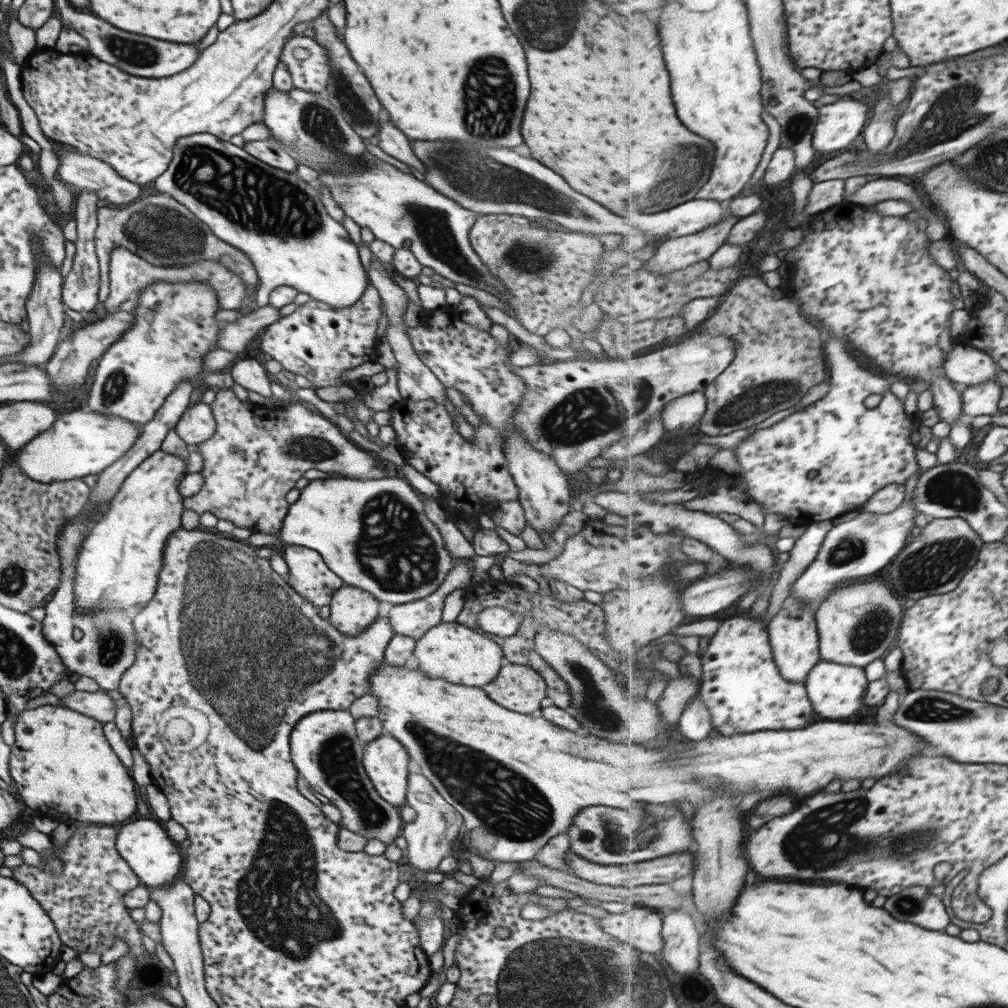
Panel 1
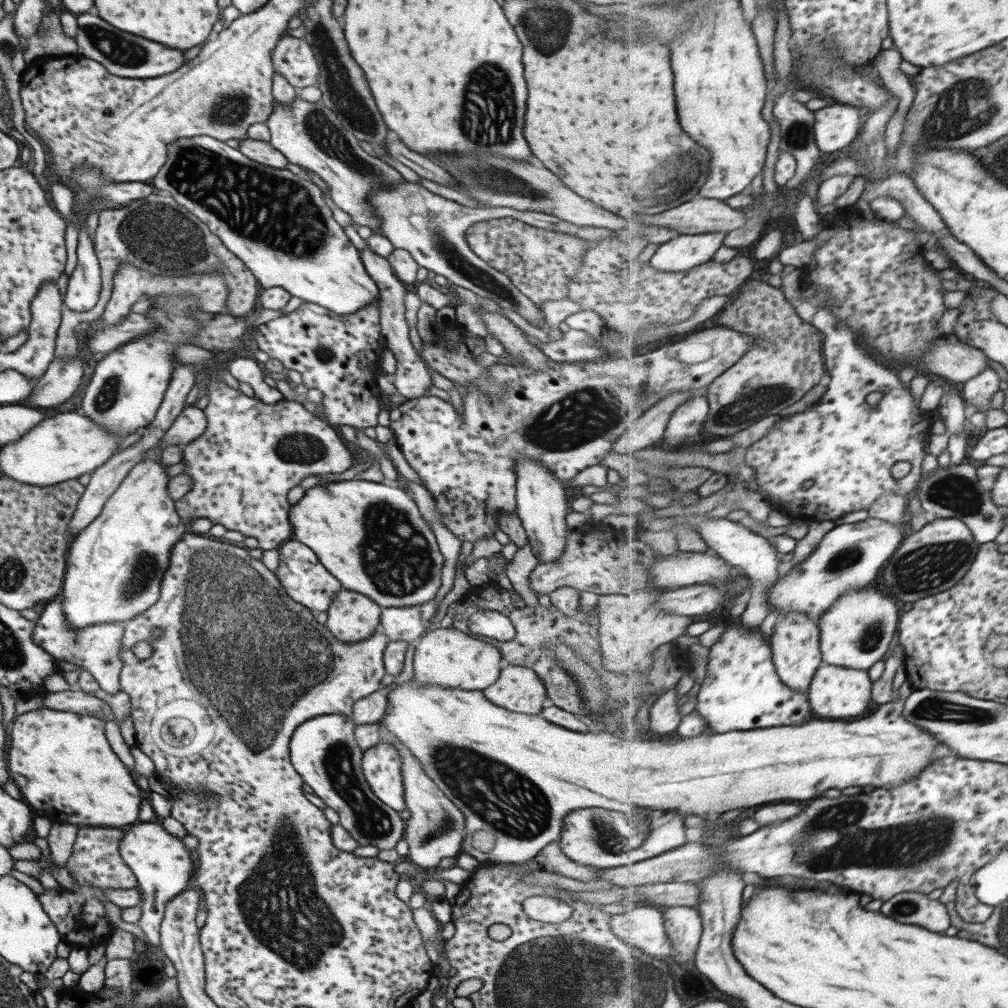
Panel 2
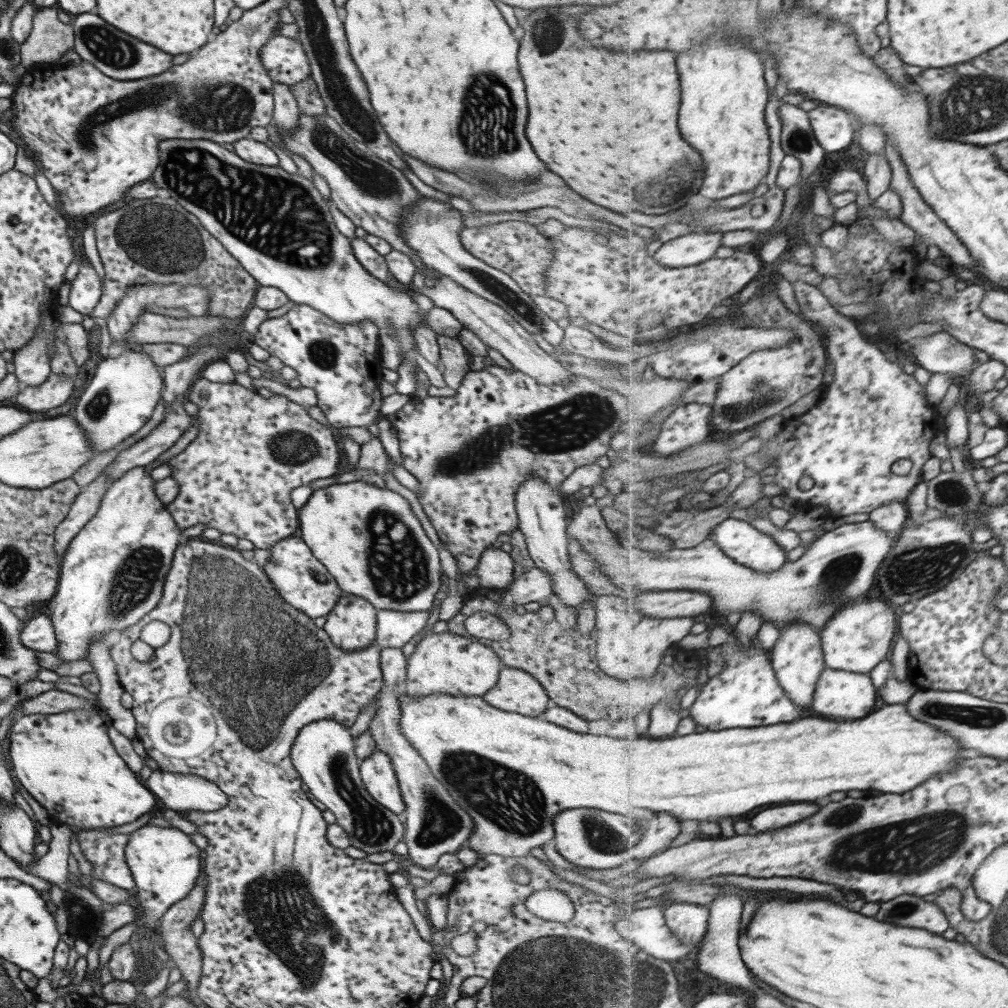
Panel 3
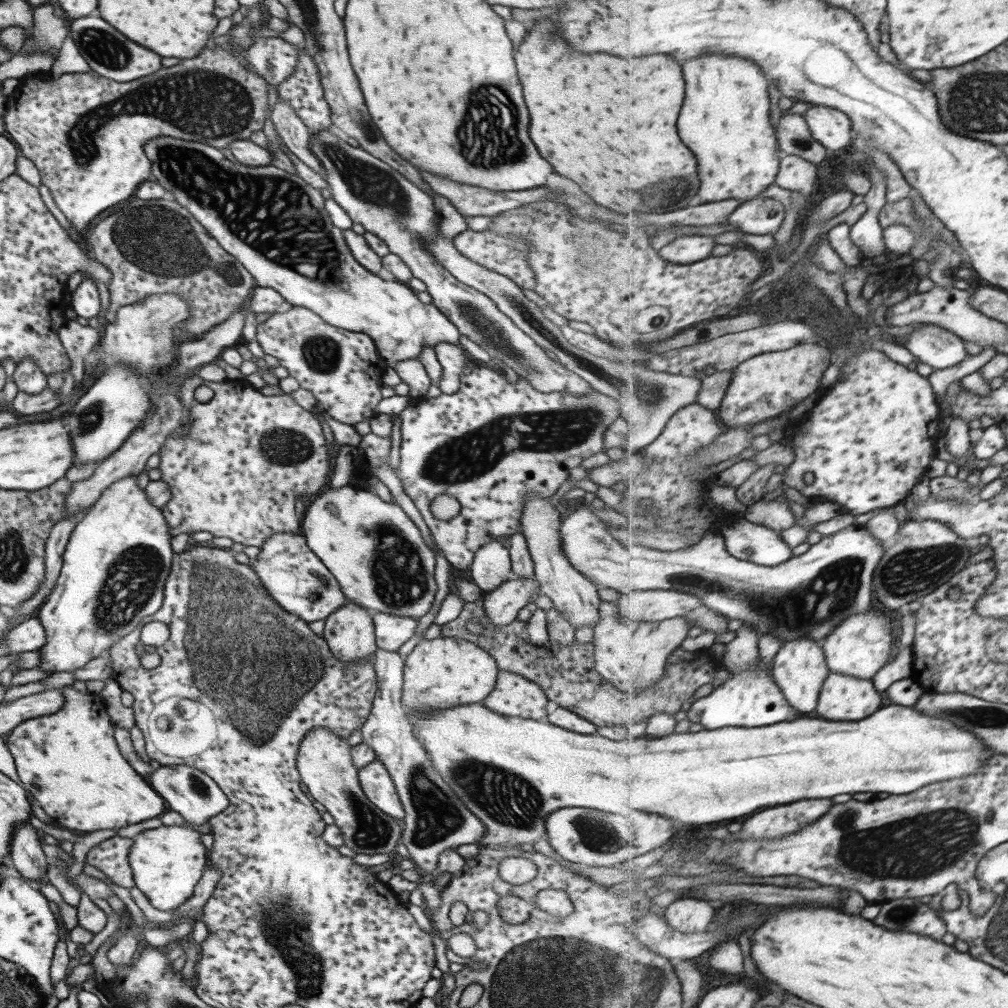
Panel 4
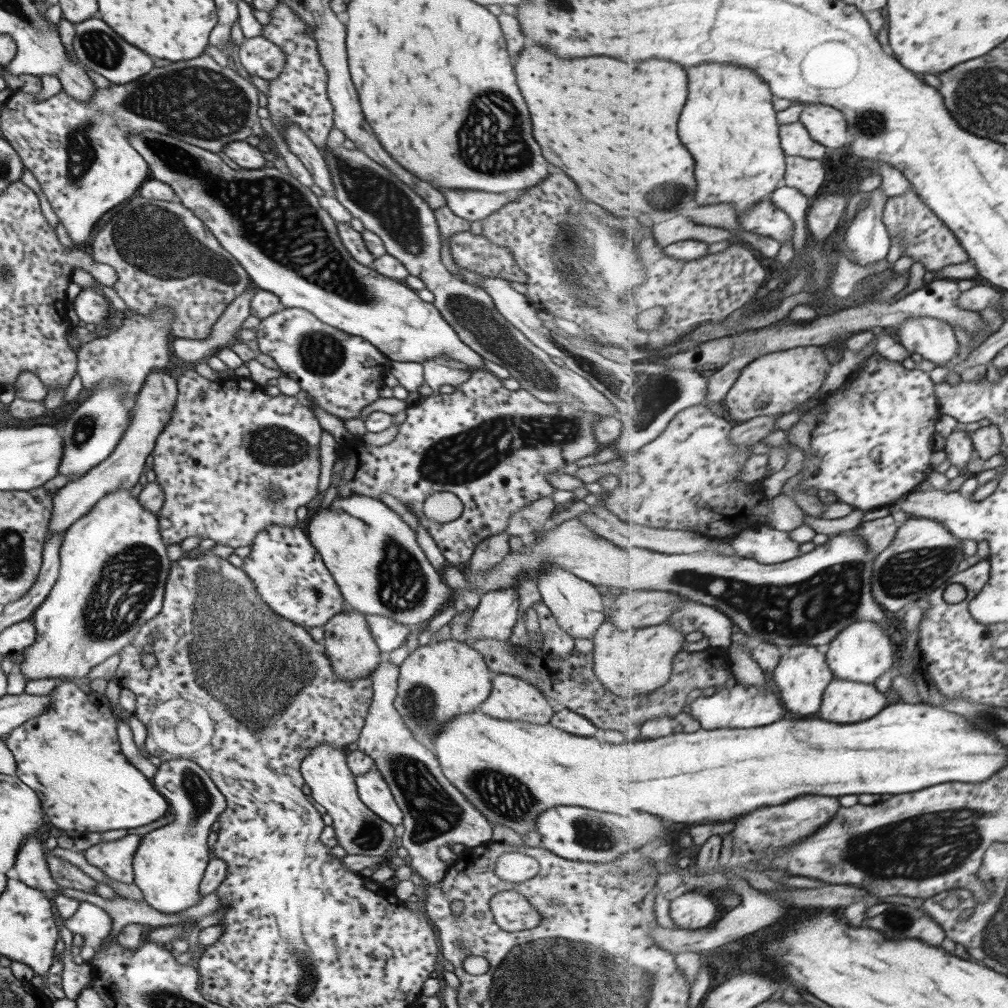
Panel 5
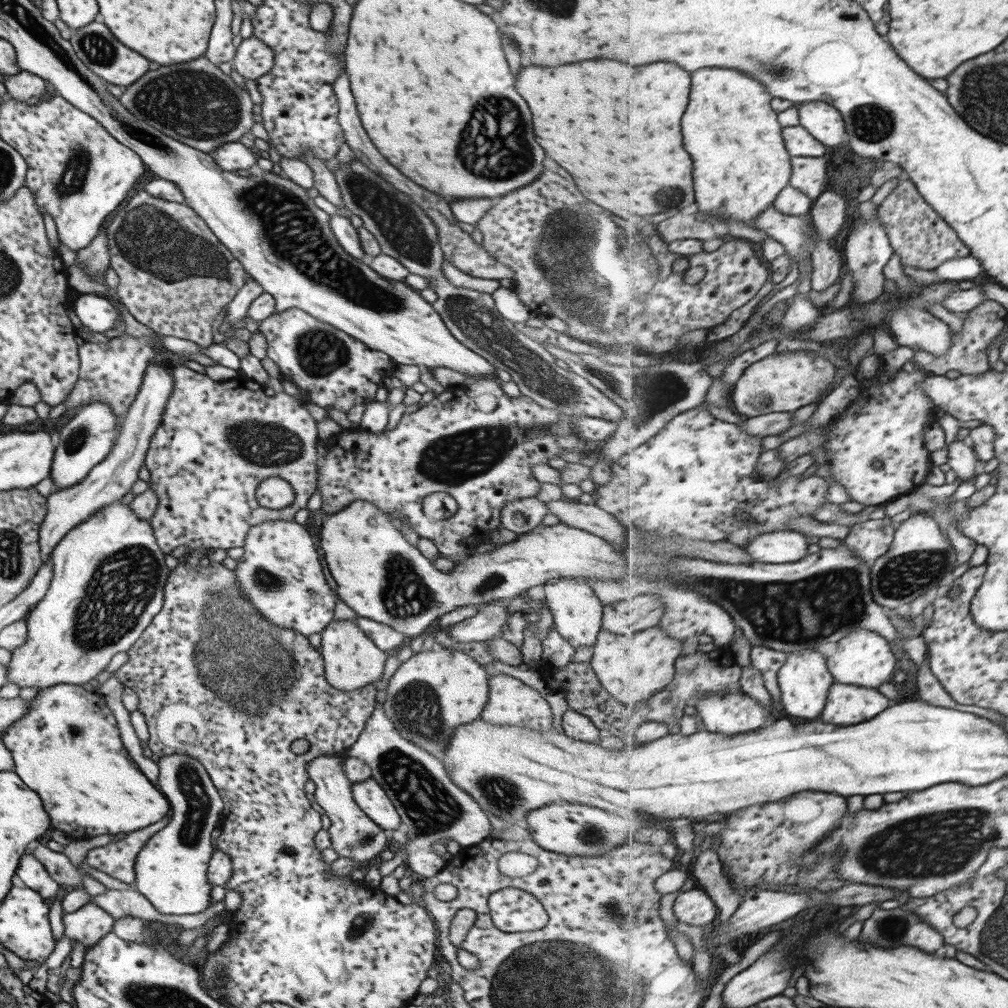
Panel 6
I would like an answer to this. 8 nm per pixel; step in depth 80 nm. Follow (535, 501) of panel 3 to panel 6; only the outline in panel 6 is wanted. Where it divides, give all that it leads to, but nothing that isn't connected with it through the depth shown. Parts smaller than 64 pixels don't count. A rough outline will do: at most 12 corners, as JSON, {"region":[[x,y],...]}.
{"region":[[557,577],[543,584],[556,631],[591,647],[601,626],[594,585]]}

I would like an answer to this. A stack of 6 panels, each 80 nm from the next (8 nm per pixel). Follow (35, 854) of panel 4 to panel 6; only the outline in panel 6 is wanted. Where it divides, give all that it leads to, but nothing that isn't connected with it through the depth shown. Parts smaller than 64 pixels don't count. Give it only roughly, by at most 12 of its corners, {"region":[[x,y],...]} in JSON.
{"region":[[31,853],[20,856],[14,875],[45,900],[59,885]]}

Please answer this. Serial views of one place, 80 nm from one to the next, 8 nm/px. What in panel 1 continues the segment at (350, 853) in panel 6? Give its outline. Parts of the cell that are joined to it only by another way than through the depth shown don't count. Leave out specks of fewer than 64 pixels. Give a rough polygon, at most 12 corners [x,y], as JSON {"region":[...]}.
{"region":[[347,710],[293,725],[290,760],[352,833],[393,843],[398,810],[362,766]]}

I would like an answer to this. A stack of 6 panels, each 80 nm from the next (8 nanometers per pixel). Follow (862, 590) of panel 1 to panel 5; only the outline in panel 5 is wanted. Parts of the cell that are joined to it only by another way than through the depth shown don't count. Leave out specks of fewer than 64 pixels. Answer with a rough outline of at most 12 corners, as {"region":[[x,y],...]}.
{"region":[[855,621],[829,644],[837,678],[876,684],[893,668],[881,623]]}

